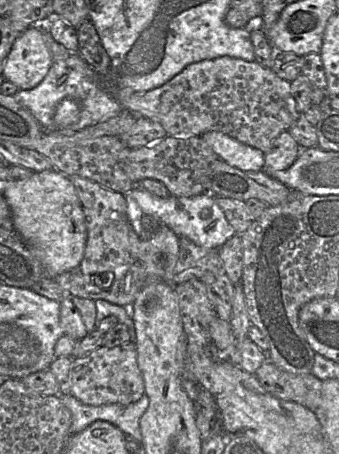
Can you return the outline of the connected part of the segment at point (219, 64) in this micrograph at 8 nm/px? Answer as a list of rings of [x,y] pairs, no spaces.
[[[49,31],[44,32],[44,37],[53,60],[64,61],[67,66],[93,79],[124,110],[158,122],[167,136],[200,137],[206,132],[218,131],[266,154],[273,141],[301,117],[296,109],[291,83],[256,61],[248,62],[229,56],[202,60],[189,64],[162,86],[135,92],[131,88],[119,87],[108,73],[99,75],[77,51],[68,50],[56,42]]]

